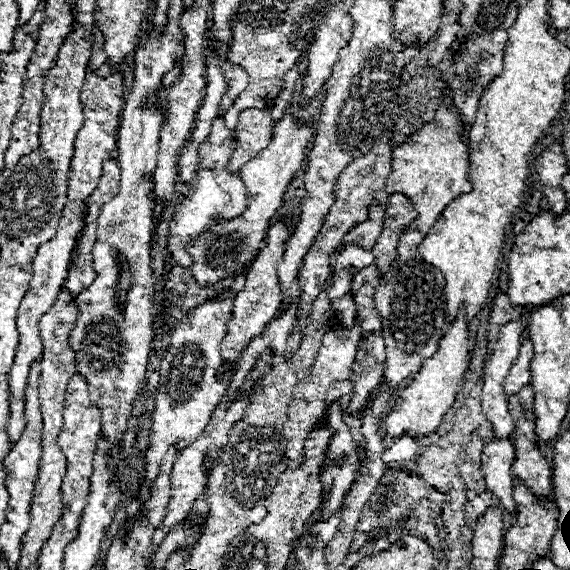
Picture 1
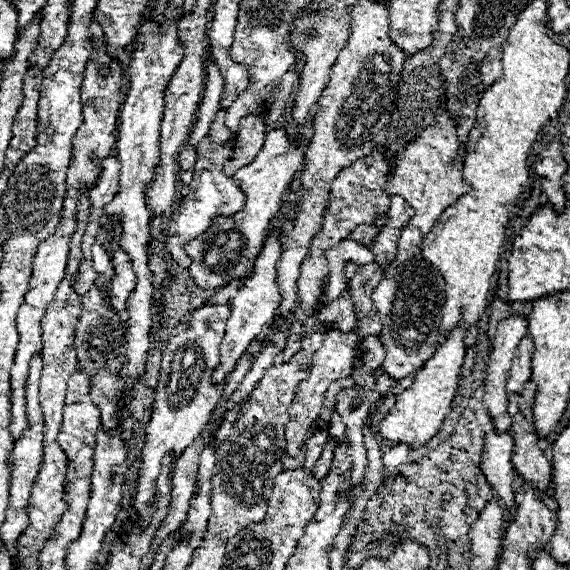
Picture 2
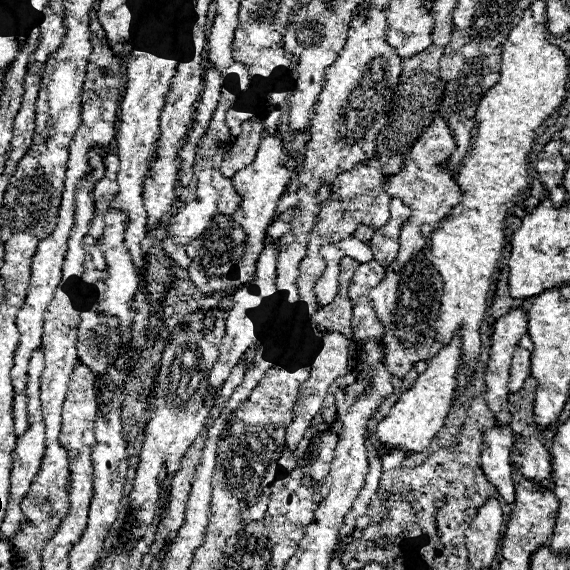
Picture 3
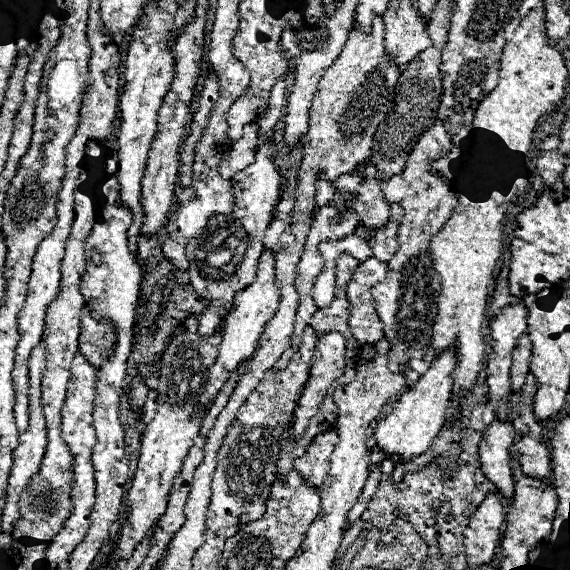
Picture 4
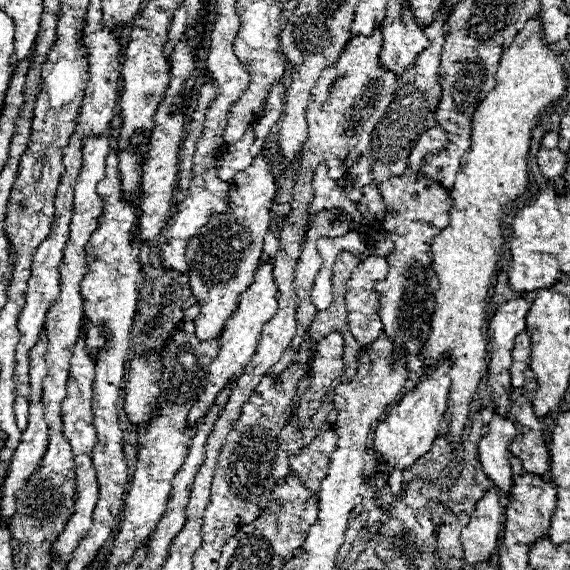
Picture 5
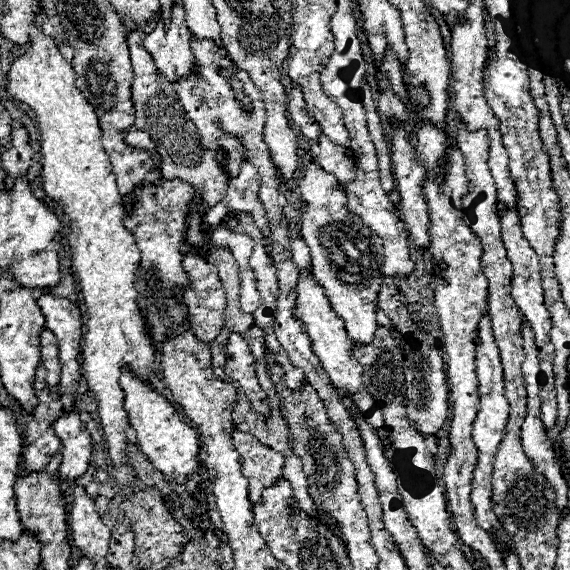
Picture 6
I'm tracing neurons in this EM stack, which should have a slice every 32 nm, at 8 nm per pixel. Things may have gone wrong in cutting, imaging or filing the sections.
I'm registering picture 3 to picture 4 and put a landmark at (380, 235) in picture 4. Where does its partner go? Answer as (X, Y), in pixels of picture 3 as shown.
(380, 235)

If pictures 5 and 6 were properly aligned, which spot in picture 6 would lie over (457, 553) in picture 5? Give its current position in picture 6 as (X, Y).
(112, 553)

